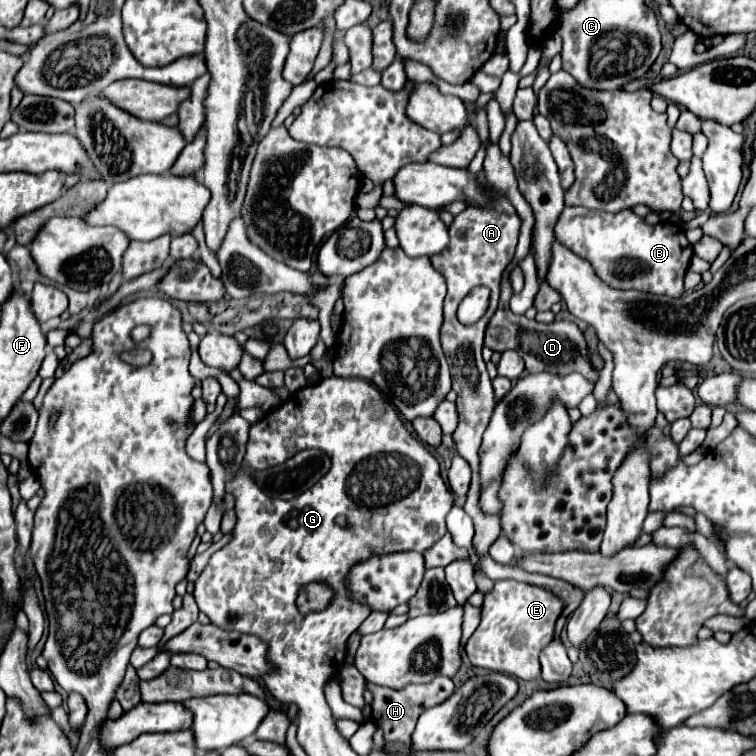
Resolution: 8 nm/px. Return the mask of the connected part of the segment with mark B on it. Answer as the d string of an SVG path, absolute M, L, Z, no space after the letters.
M565 207L555 225L555 237L579 257L585 257L595 273L613 289L641 289L669 297L681 297L683 277L693 257L693 247L675 223L649 225L633 209L621 213Z

